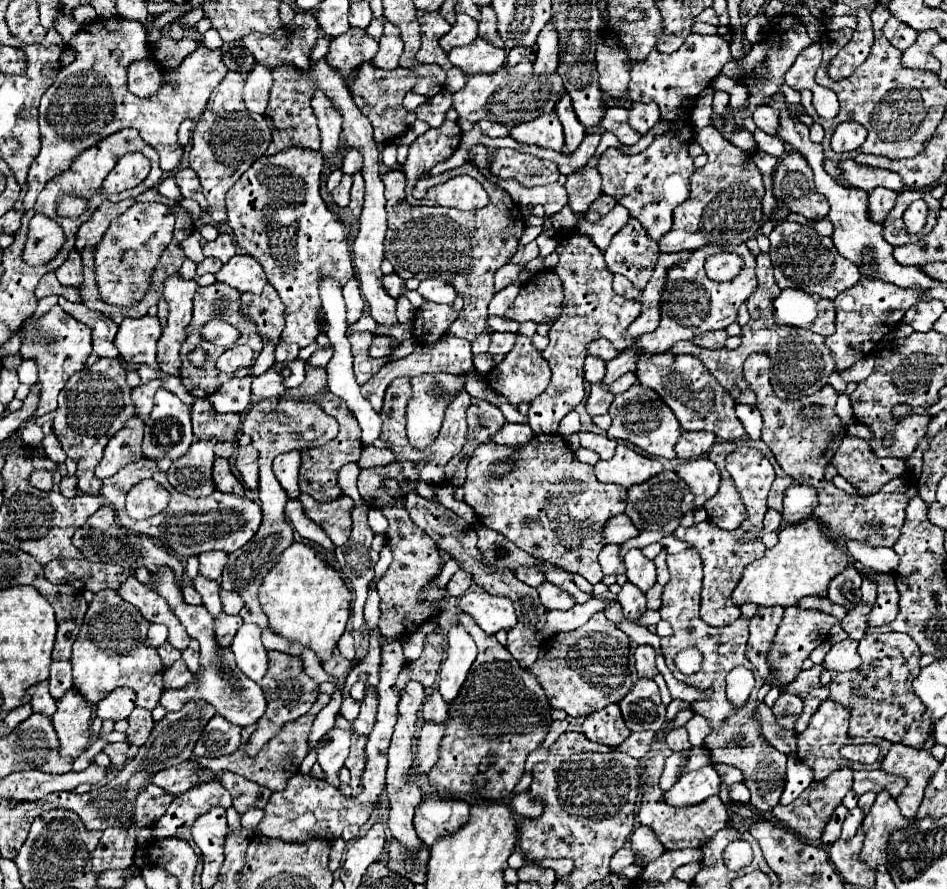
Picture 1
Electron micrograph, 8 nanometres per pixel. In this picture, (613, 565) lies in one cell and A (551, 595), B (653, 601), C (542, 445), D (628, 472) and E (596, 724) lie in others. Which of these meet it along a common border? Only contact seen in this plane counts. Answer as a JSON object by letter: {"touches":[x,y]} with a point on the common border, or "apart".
{"A":"apart","B":"apart","C":{"touches":[599,562]},"D":"apart","E":"apart"}

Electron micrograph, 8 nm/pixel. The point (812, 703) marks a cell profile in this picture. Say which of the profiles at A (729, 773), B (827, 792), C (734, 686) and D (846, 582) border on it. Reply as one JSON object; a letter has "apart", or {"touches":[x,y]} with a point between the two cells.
{"A":"apart","B":"apart","C":"apart","D":"apart"}

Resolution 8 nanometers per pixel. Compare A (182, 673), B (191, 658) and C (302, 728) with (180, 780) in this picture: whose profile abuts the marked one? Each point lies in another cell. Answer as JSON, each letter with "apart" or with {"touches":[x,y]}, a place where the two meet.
{"A":"apart","B":"apart","C":{"touches":[199,762]}}

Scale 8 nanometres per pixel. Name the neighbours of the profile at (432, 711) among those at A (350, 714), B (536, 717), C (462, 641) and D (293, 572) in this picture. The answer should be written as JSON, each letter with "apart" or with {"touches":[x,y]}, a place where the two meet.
{"A":"apart","B":{"touches":[447,713]},"C":{"touches":[443,697]},"D":"apart"}

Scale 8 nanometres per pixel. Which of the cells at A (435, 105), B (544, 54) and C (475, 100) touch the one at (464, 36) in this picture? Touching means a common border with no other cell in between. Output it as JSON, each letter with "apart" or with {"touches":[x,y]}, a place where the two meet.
{"A":"apart","B":"apart","C":"apart"}

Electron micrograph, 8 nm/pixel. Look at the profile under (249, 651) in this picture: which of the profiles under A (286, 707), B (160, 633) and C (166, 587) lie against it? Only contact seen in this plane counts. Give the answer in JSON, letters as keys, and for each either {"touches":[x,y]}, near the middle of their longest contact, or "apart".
{"A":{"touches":[267,668]},"B":"apart","C":{"touches":[239,667]}}

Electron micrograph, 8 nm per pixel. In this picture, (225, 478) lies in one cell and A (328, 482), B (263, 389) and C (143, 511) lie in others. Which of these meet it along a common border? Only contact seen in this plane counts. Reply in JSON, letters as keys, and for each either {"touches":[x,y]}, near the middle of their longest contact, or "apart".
{"A":"apart","B":"apart","C":"apart"}

